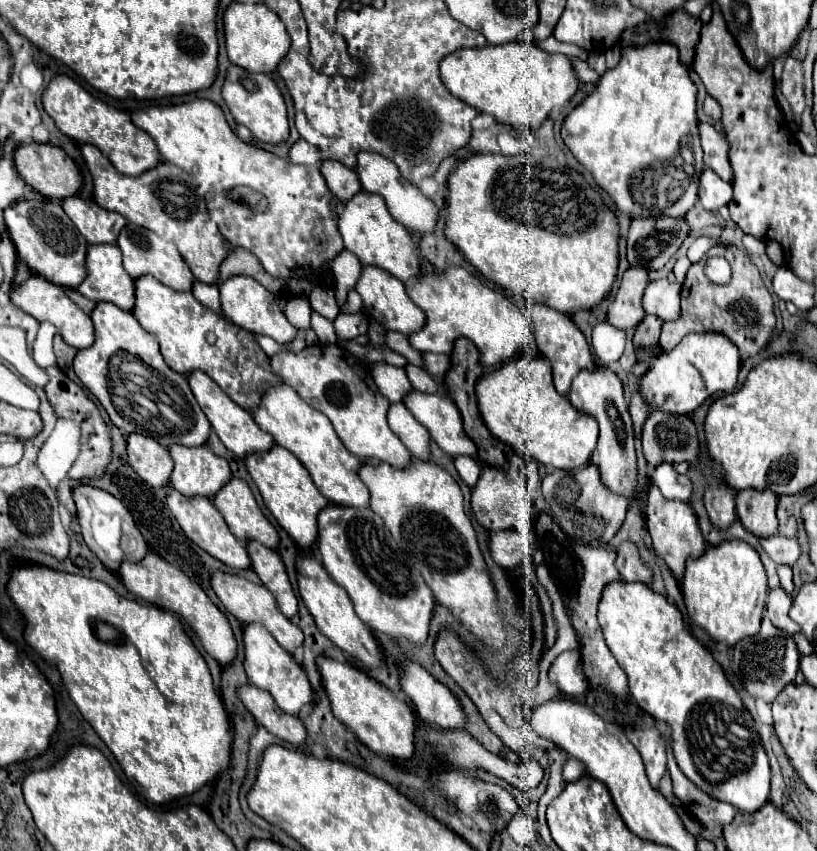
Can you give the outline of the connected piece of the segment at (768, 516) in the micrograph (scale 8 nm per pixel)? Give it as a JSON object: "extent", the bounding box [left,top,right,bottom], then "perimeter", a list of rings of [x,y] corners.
{"extent":[737,491,777,537],"perimeter":[[[739,491],[737,515],[747,531],[755,537],[771,537],[777,533],[775,517],[777,497],[771,491]]]}

